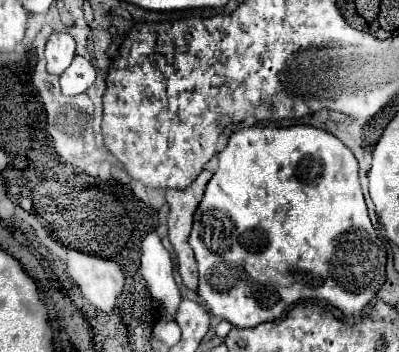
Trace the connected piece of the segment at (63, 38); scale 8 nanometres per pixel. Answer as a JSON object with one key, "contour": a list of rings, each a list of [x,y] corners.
{"contour":[[[53,33],[45,47],[47,71],[51,75],[61,75],[75,57],[75,39],[69,33]]]}

